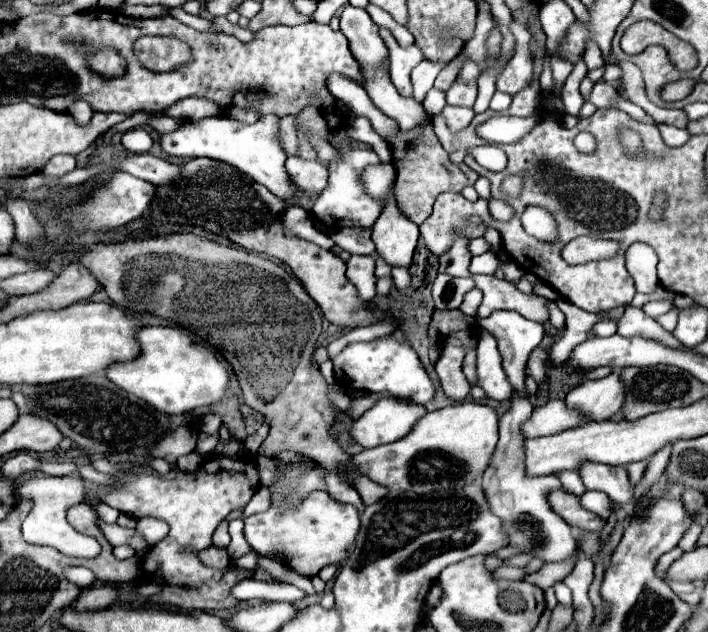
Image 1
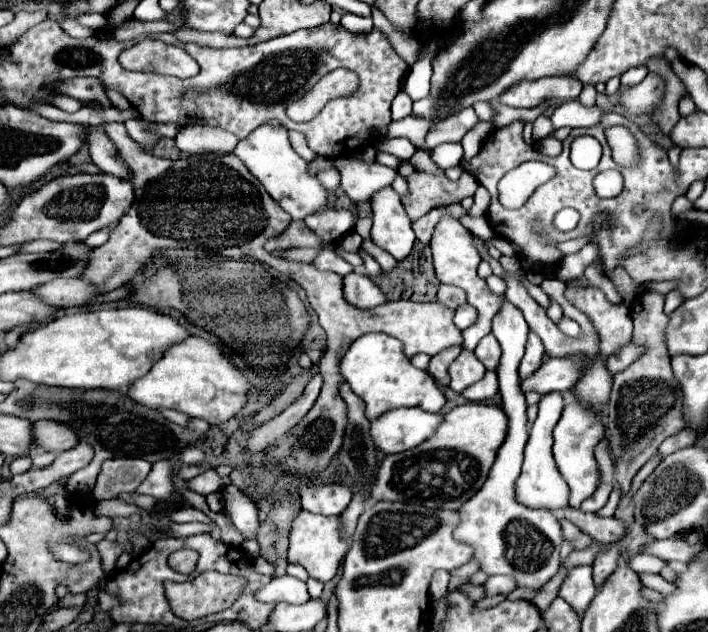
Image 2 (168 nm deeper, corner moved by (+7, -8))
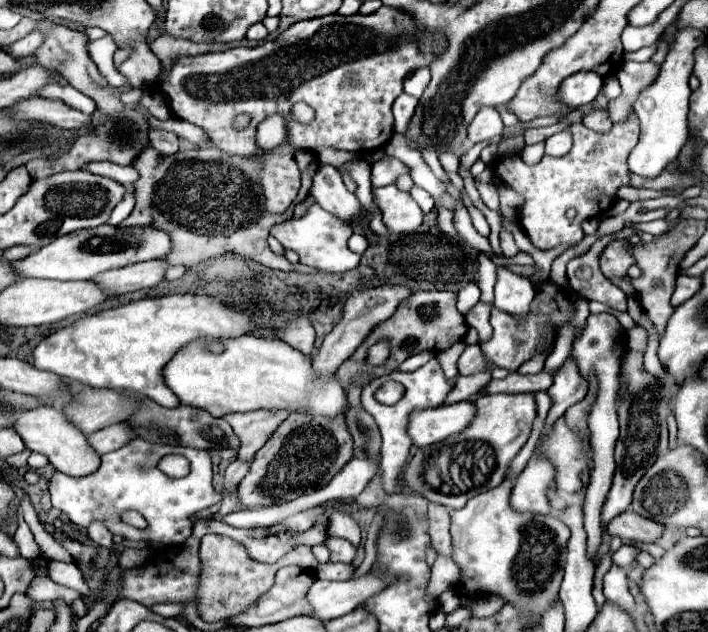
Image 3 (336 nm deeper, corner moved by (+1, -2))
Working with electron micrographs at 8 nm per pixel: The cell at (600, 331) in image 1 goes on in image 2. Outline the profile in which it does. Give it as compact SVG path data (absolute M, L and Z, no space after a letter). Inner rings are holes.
M561 318L559 322L559 330L571 338L579 338L581 336L581 326L575 322L575 320L569 320L569 318Z

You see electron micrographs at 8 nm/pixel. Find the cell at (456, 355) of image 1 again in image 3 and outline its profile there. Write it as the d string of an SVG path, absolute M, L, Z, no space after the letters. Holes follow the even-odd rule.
M457 342L455 346L451 346L449 350L443 350L443 354L437 354L445 376L451 380L457 376L457 360L461 356L461 352L465 350L465 342Z

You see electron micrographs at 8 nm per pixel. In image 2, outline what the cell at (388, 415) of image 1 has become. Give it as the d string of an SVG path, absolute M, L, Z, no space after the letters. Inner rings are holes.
M391 408L371 420L369 434L379 452L393 454L421 444L441 420L441 414L429 414L421 408Z

